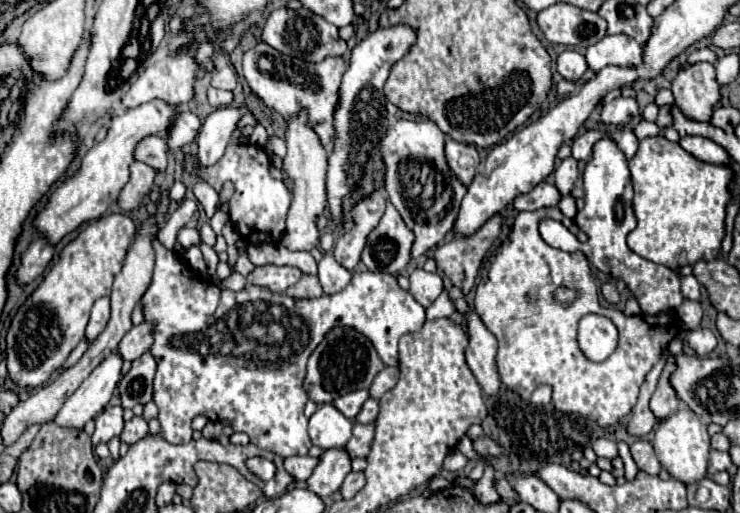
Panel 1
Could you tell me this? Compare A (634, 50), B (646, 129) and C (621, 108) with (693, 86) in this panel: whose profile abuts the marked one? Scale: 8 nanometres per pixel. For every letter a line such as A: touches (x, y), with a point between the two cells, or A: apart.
A: apart
B: apart
C: apart

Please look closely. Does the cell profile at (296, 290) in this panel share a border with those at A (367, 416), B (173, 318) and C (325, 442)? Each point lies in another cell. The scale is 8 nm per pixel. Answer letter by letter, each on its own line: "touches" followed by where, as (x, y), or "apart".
A: apart
B: touches (302, 298)
C: apart

